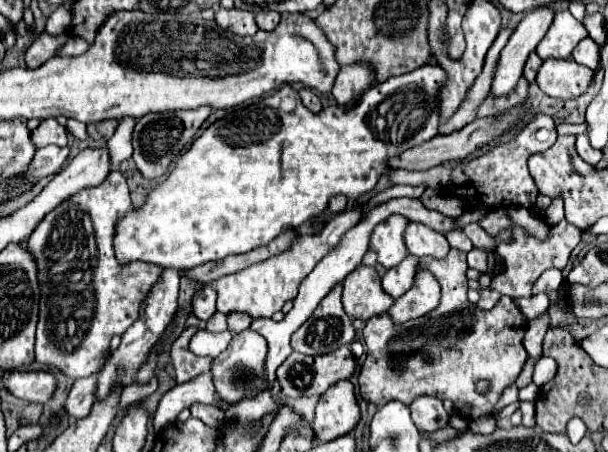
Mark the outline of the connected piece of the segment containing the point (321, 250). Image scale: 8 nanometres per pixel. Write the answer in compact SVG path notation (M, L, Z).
M360 207L346 209L344 213L330 219L322 227L320 233L300 235L288 251L274 255L262 263L256 263L248 269L242 269L238 273L232 273L230 277L220 277L212 285L218 293L218 307L226 307L226 313L238 311L238 313L246 313L254 319L256 317L272 317L276 311L282 309L282 305L288 299L294 299L298 295L298 287L304 281L304 277L316 267L316 263L326 253L330 253L338 245L338 239L342 239L344 233L350 231L358 221L360 221Z

